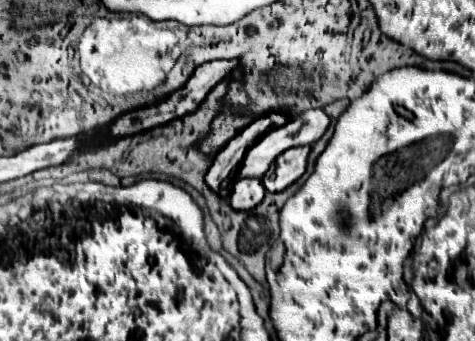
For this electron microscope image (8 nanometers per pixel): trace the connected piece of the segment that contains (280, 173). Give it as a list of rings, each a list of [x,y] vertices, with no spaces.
[[[290,148],[282,152],[274,162],[272,168],[264,174],[262,184],[268,192],[282,192],[290,184],[294,184],[306,172],[310,148]]]

